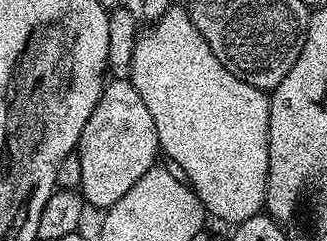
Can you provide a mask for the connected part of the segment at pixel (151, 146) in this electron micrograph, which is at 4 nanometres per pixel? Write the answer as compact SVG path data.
M113 79L102 88L99 103L95 103L95 111L91 111L91 119L87 119L87 127L83 127L81 137L77 140L75 152L79 155L79 164L83 171L80 194L85 198L86 206L93 205L100 211L108 211L131 187L135 187L138 179L143 179L149 169L159 161L159 146L155 119L151 119L151 111L147 111L147 103L139 99L139 91L135 91L133 82L128 79Z

